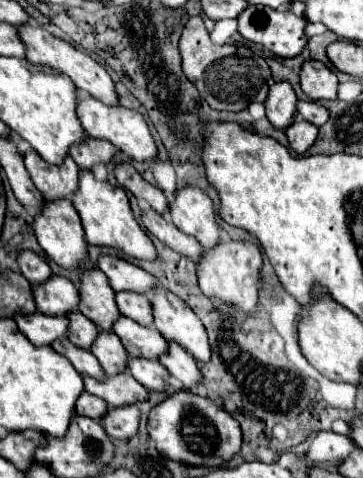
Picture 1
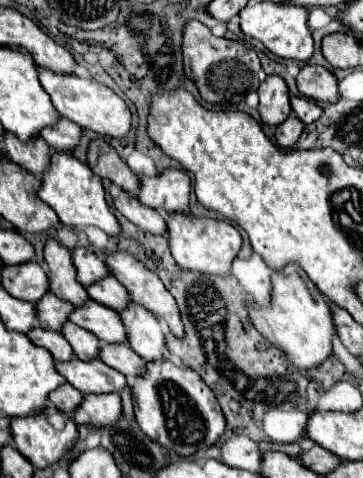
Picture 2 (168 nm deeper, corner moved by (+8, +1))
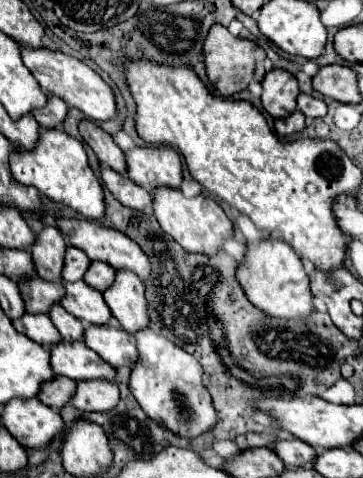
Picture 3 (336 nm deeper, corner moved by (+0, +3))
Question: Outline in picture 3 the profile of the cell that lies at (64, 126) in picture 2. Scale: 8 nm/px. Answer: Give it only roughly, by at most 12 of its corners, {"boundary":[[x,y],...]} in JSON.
{"boundary":[[56,96],[32,116],[46,130],[62,128],[68,106]]}

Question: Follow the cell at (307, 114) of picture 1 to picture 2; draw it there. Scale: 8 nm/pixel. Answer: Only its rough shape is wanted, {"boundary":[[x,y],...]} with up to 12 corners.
{"boundary":[[292,96],[294,114],[312,124],[322,116],[322,108],[304,96]]}

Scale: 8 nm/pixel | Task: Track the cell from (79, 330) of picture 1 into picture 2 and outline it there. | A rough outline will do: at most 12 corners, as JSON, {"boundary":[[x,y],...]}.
{"boundary":[[58,296],[36,302],[36,318],[42,328],[60,332],[74,308]]}

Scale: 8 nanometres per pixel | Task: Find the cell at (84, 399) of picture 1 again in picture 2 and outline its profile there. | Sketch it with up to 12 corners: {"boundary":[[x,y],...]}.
{"boundary":[[64,382],[48,394],[48,400],[62,412],[76,410],[82,394]]}

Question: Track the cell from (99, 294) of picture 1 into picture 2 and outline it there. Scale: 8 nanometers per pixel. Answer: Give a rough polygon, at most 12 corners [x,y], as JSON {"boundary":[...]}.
{"boundary":[[46,240],[44,262],[52,294],[74,306],[88,300],[70,252]]}

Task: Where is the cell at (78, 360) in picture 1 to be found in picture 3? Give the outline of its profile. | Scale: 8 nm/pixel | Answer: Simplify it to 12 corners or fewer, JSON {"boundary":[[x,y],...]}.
{"boundary":[[24,314],[12,322],[40,346],[60,344],[46,314]]}

